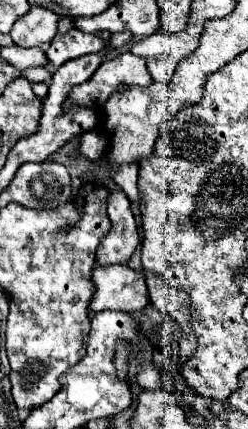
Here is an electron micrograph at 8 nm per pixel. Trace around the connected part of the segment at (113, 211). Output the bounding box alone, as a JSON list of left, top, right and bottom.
[97,189,139,265]

